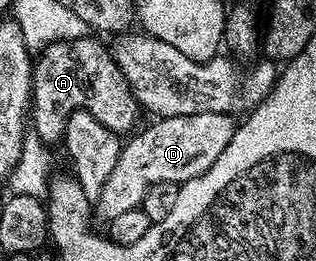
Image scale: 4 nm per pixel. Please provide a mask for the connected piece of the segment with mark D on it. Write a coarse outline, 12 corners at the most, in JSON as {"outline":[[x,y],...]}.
{"outline":[[217,112],[159,118],[122,143],[93,206],[110,220],[151,186],[201,176],[237,125]]}

